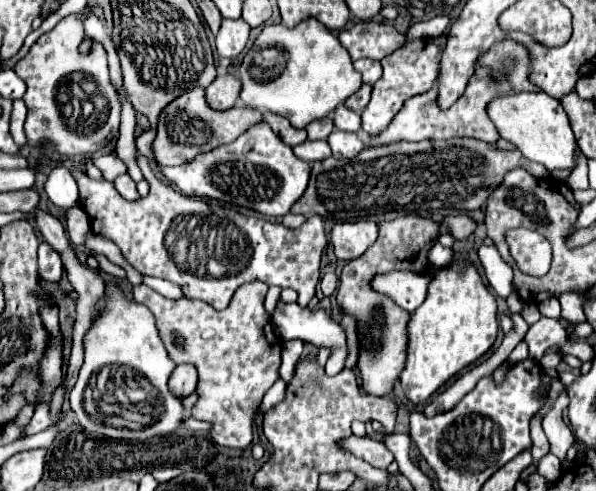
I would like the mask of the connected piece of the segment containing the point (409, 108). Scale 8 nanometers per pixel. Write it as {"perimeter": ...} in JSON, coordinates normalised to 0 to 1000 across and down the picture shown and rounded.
{"perimeter":[[[842,84],[839,92],[829,92],[819,112],[805,116],[802,141],[792,153],[779,193],[758,222],[732,222],[732,181],[721,181],[711,193],[698,193],[678,210],[678,222],[661,238],[661,246],[621,287],[621,299],[641,299],[664,287],[711,287],[711,283],[758,283],[758,279],[795,279],[805,287],[829,291],[836,287],[836,267],[829,263],[826,246],[815,234],[815,214],[826,206],[826,198],[862,189],[862,185],[906,185],[899,173],[886,165],[886,104],[879,104],[879,92],[866,92],[862,84]]]}

